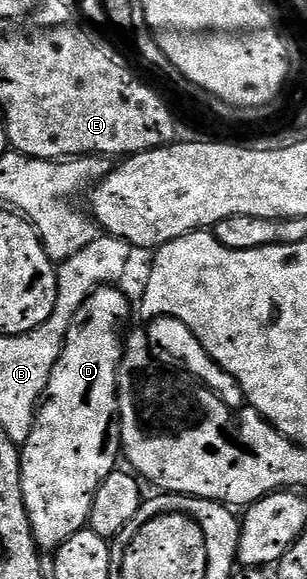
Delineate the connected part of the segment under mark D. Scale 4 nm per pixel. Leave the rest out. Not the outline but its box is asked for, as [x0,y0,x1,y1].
[21,285,133,553]

